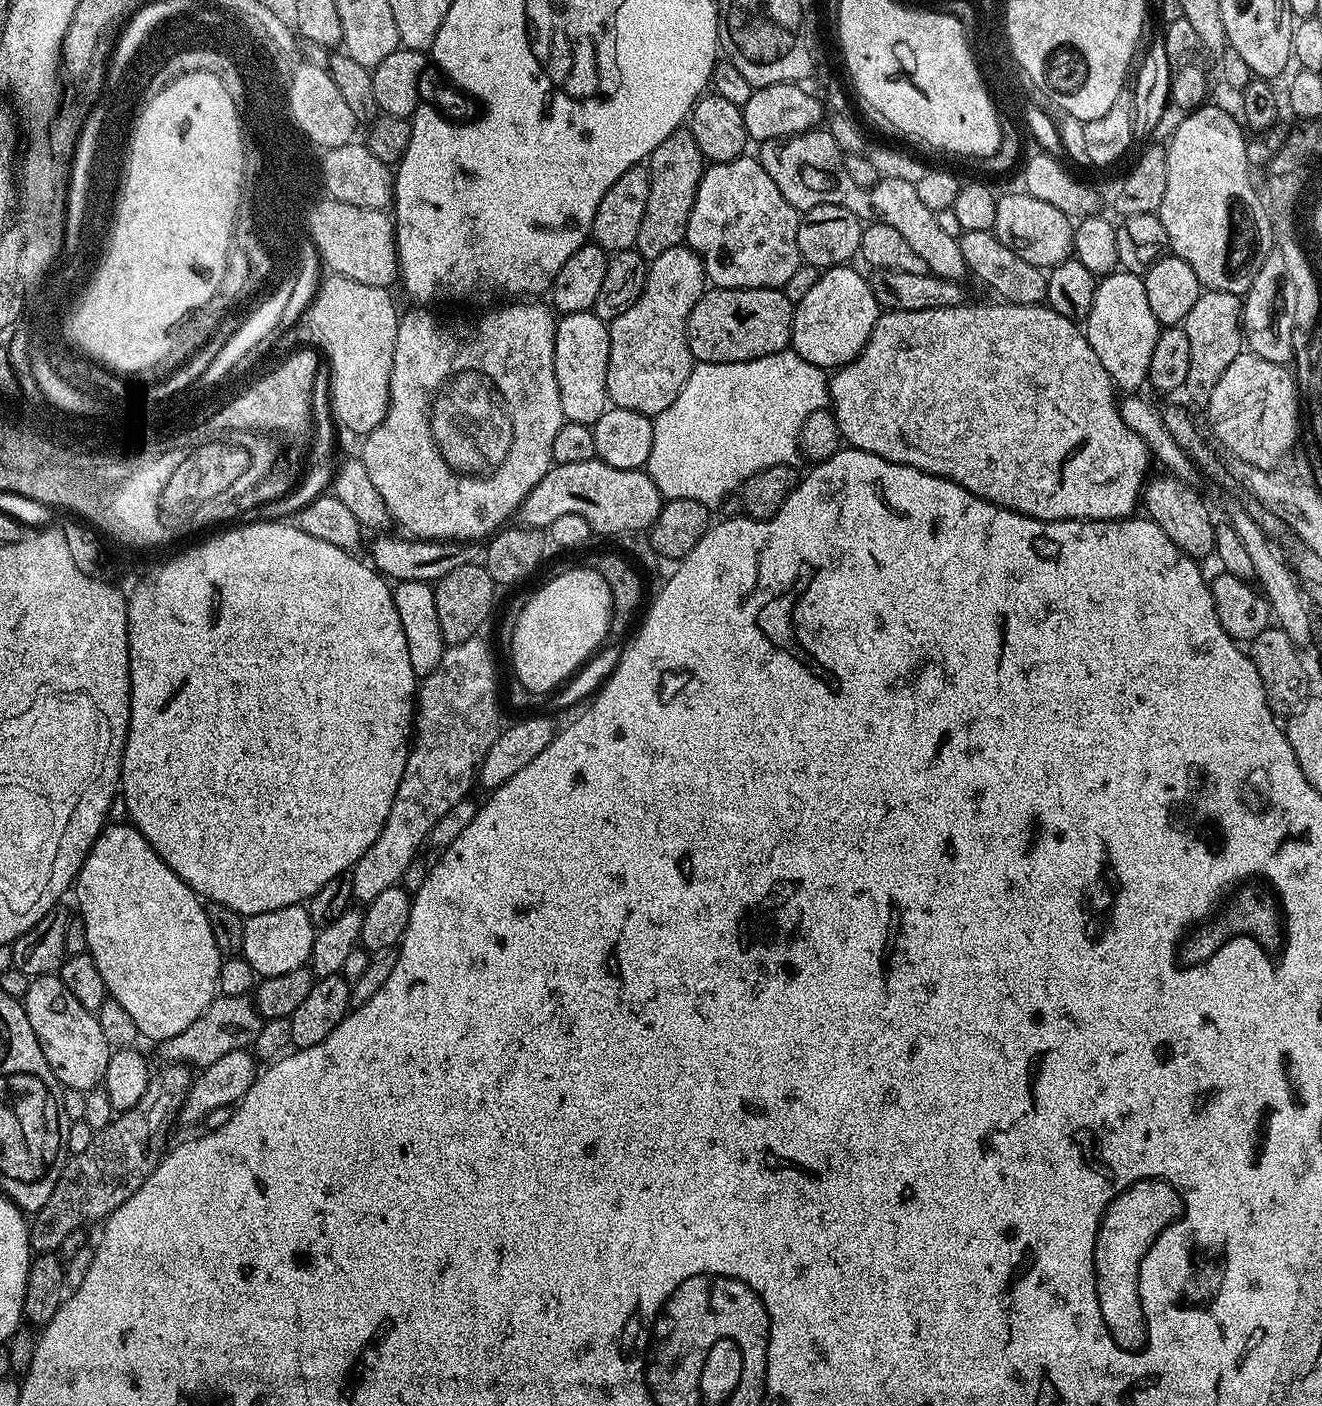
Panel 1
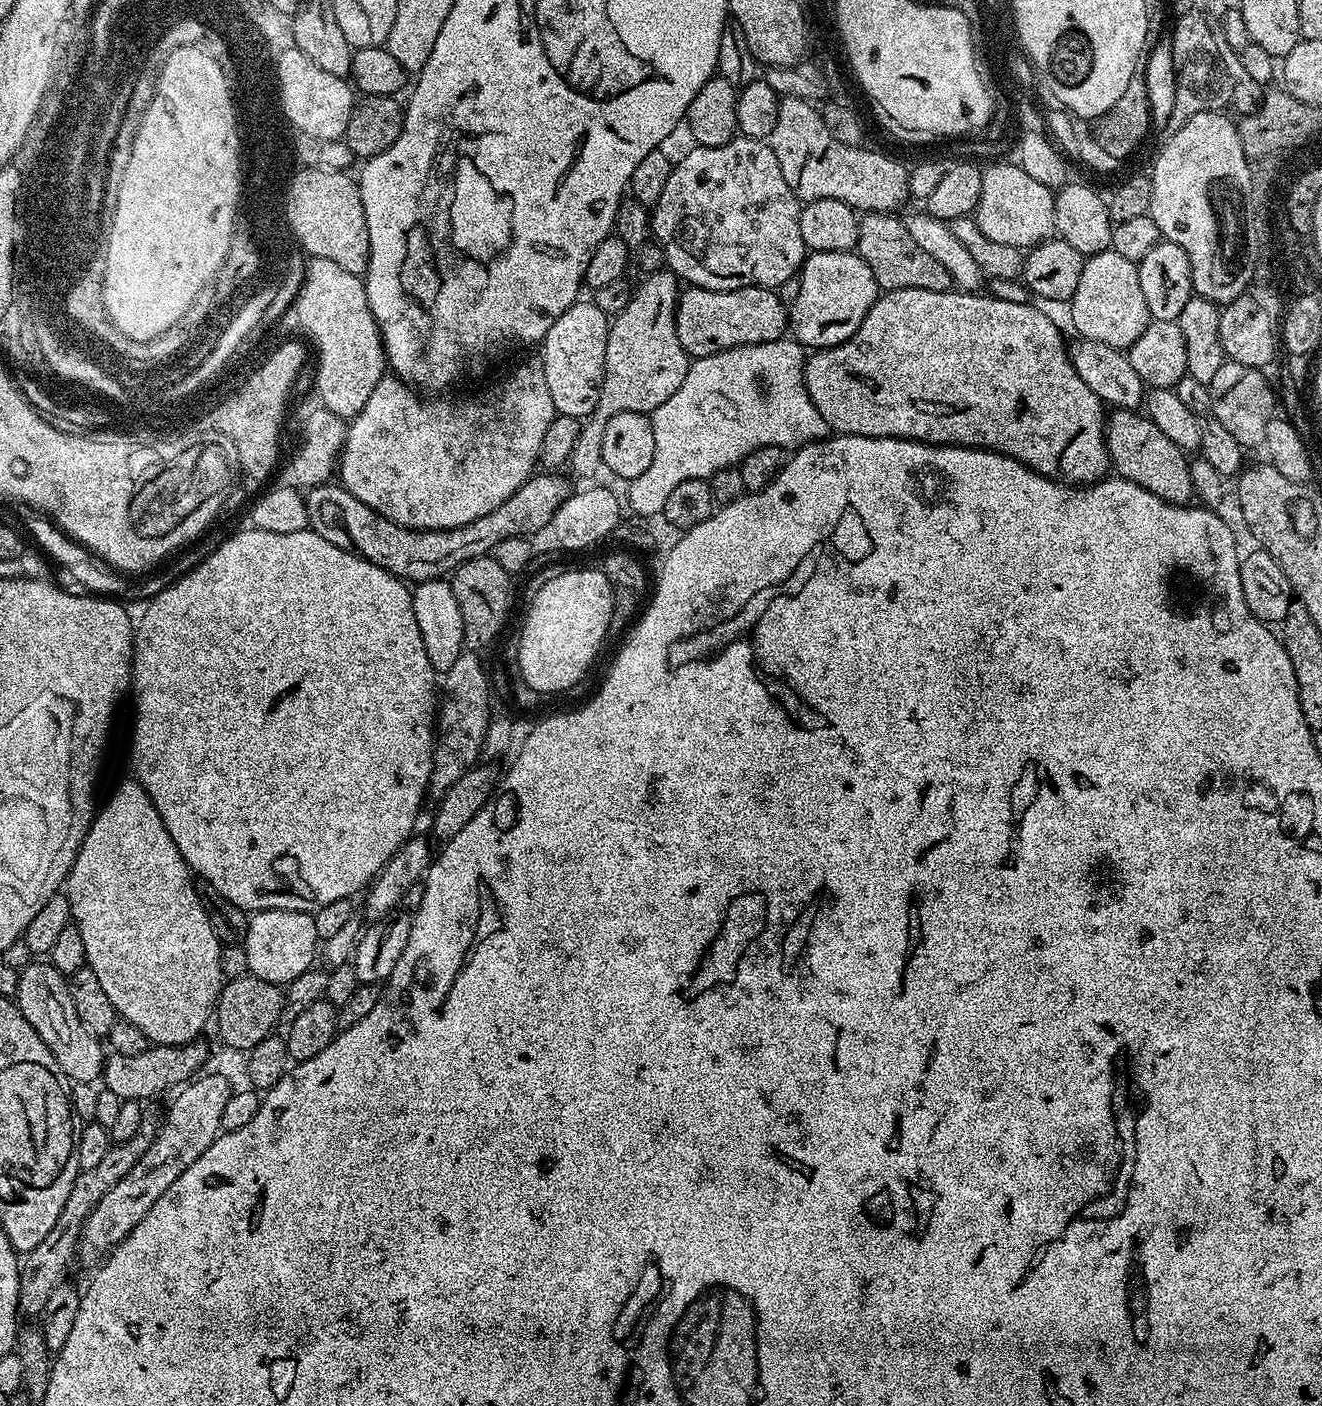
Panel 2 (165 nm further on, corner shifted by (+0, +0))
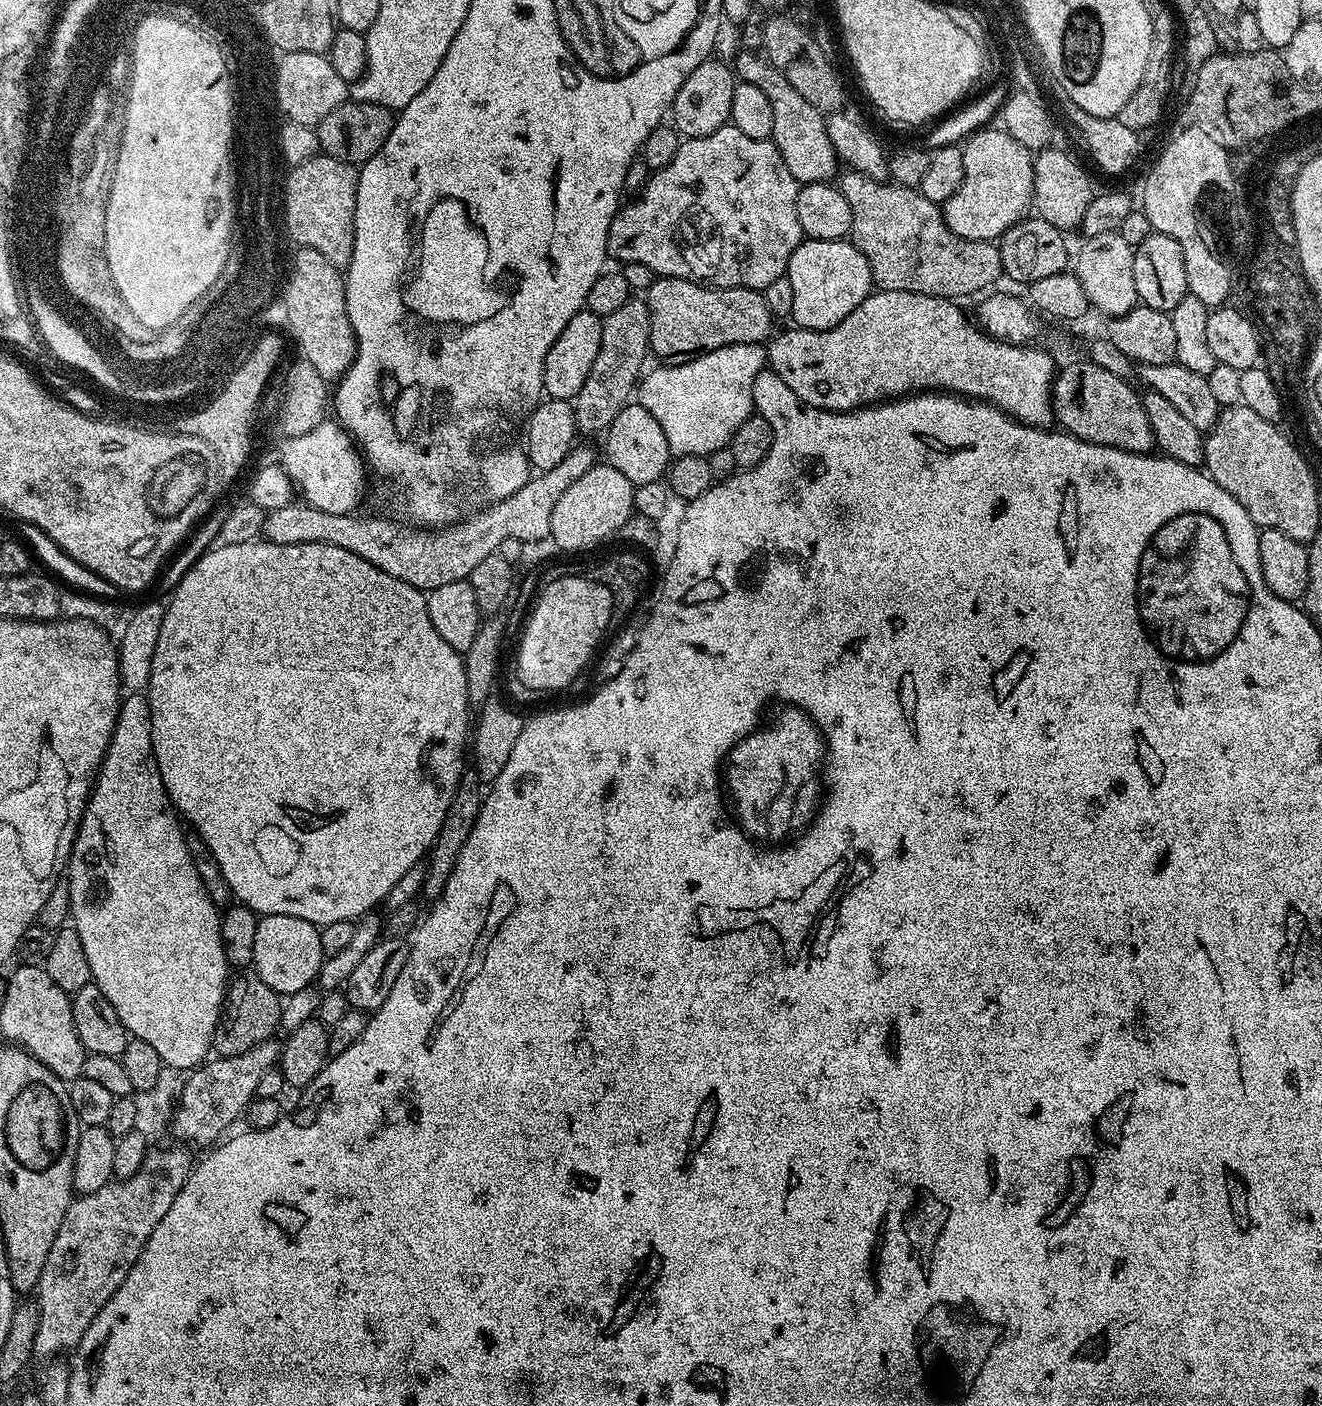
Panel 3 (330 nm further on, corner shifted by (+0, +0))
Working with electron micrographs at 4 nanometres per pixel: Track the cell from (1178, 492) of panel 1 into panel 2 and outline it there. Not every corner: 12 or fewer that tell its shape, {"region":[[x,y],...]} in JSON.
{"region":[[1147,415],[1106,420],[1115,475],[1166,502],[1194,493],[1190,460]]}

